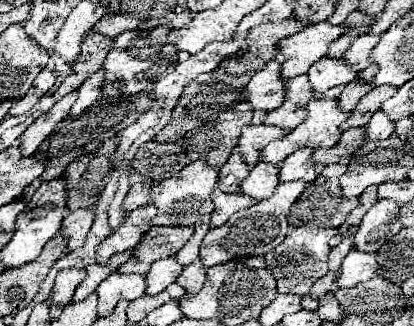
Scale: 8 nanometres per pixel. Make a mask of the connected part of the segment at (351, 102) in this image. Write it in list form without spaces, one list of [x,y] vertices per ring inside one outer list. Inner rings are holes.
[[[356,79],[354,83],[346,85],[346,87],[344,87],[344,91],[342,91],[342,95],[338,97],[340,107],[342,107],[344,111],[354,111],[354,107],[358,105],[358,101],[360,101],[364,95],[368,95],[368,93],[370,93],[370,89],[372,89],[372,85],[370,85],[370,83]]]

